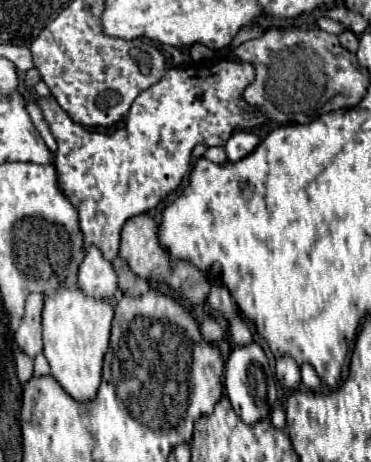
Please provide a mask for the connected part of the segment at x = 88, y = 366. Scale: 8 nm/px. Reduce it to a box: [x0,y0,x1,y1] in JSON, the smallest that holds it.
[44,288,114,402]

